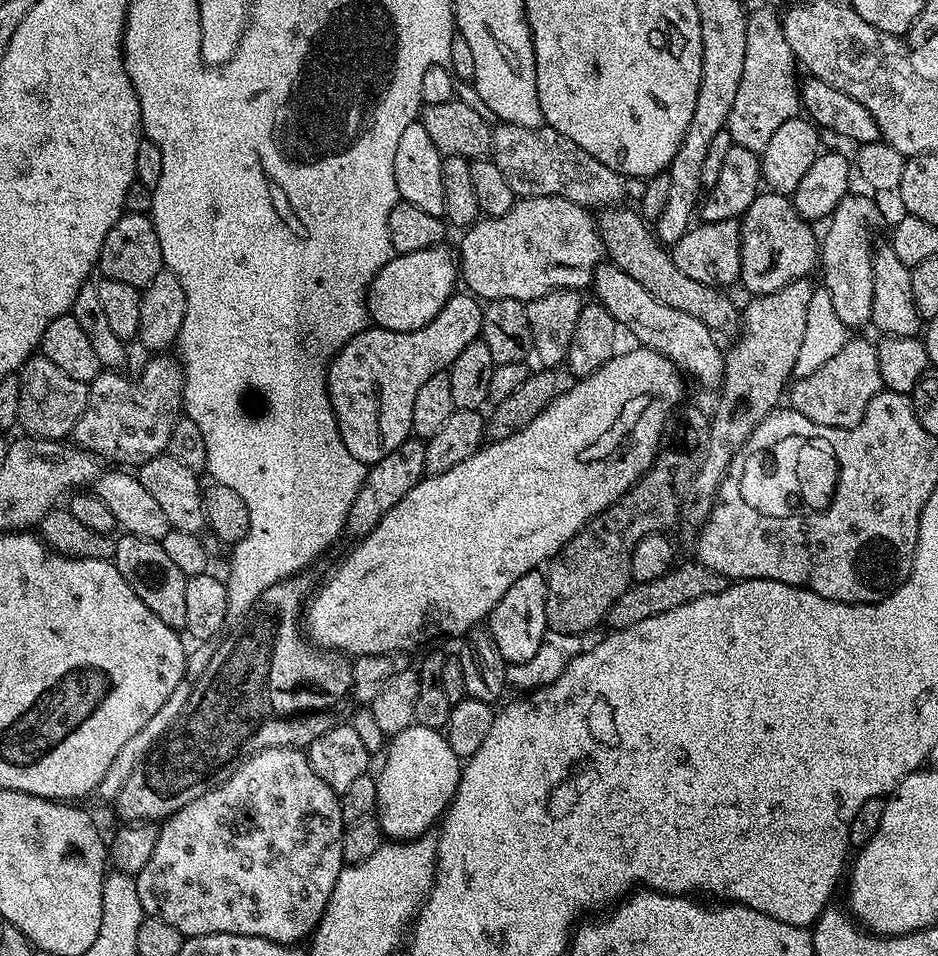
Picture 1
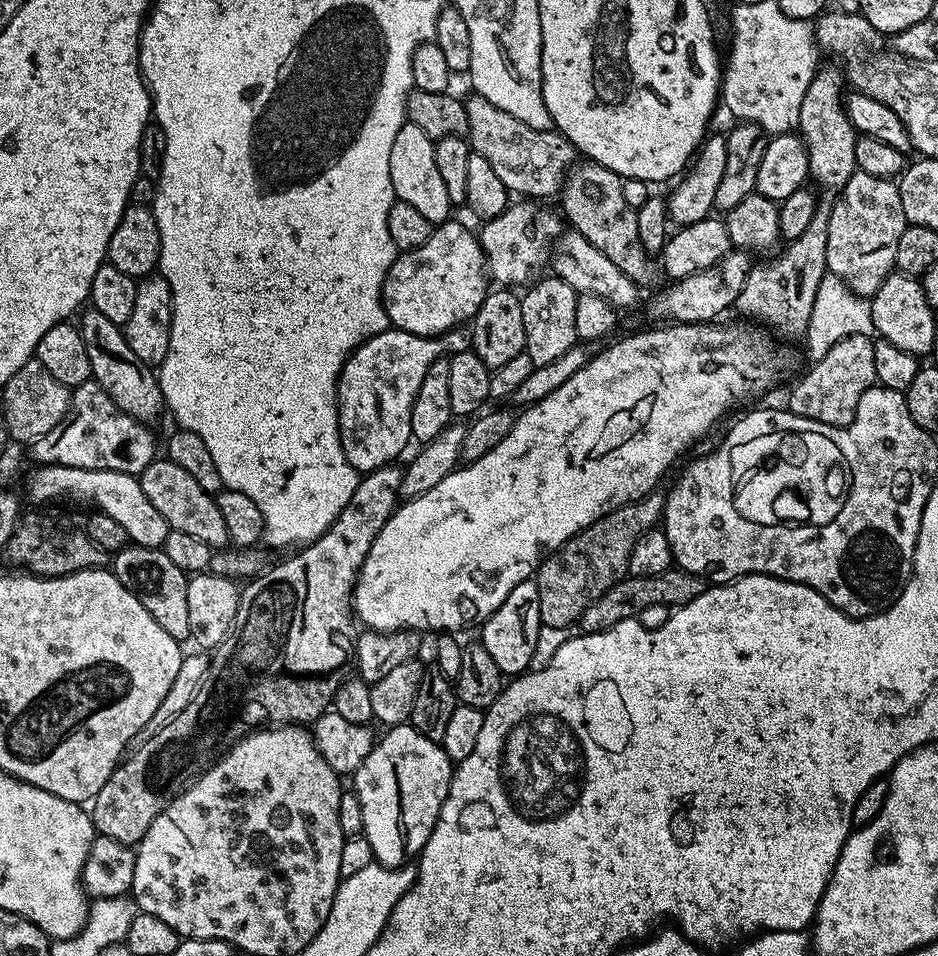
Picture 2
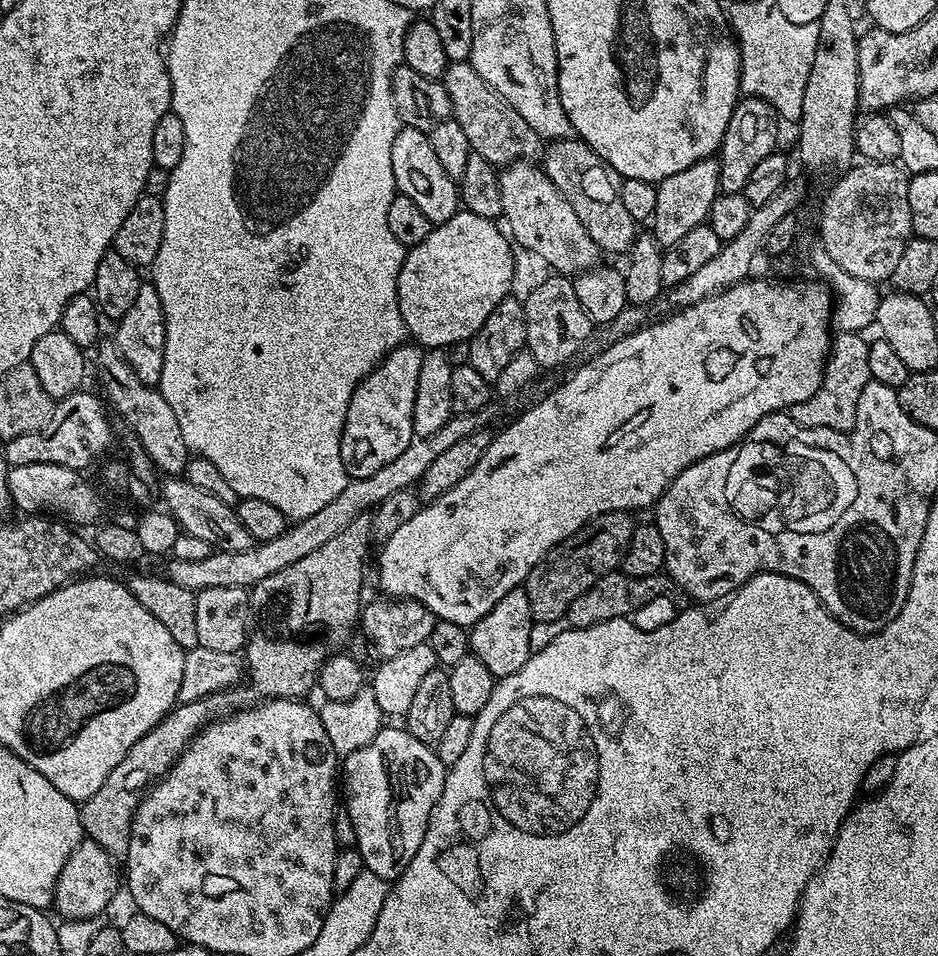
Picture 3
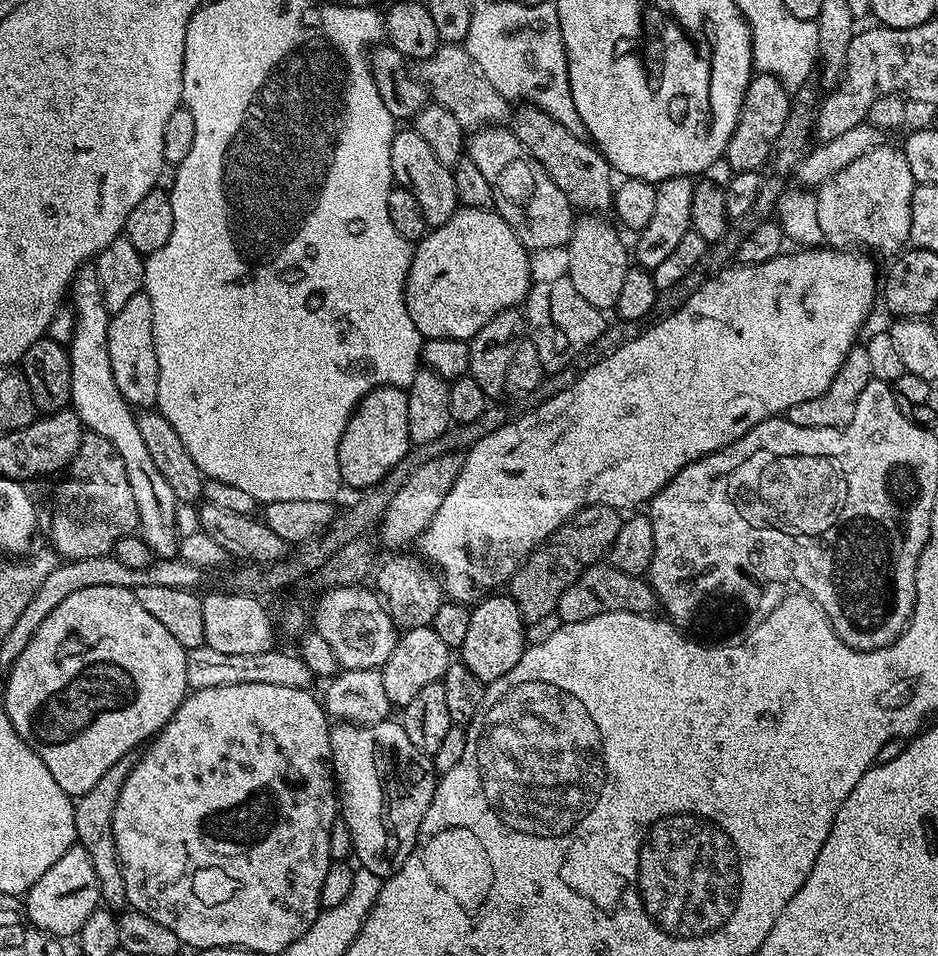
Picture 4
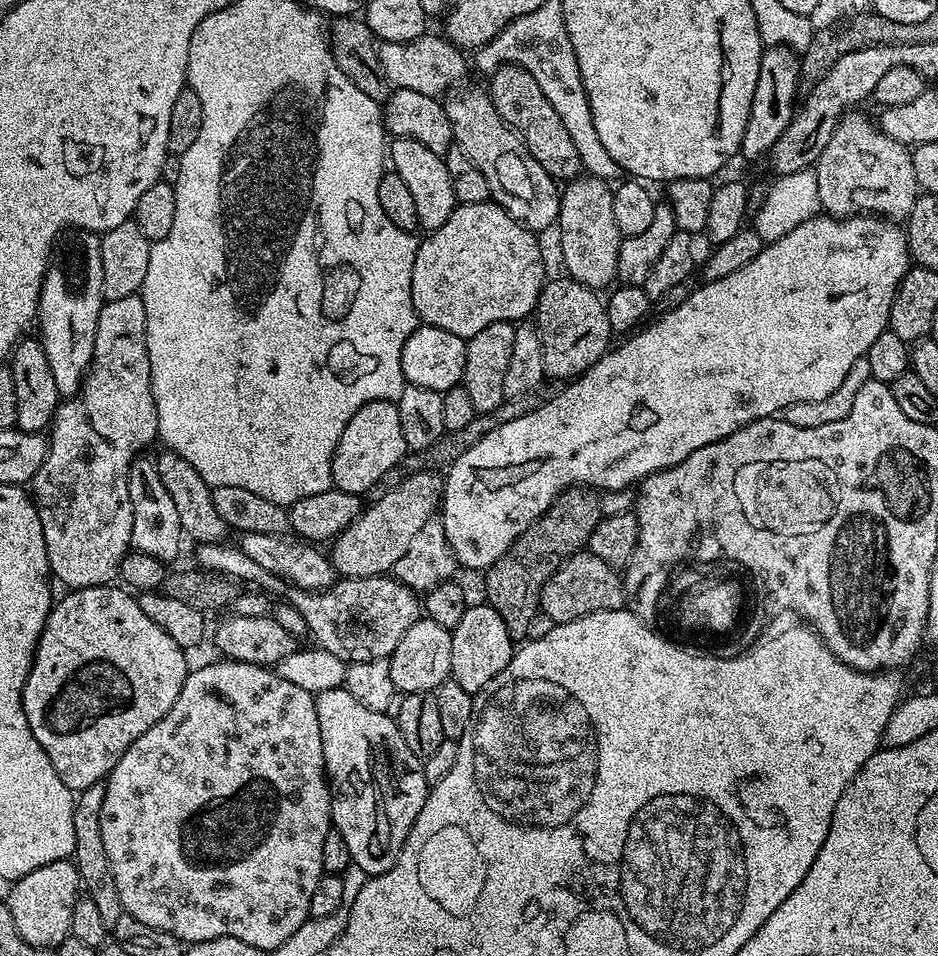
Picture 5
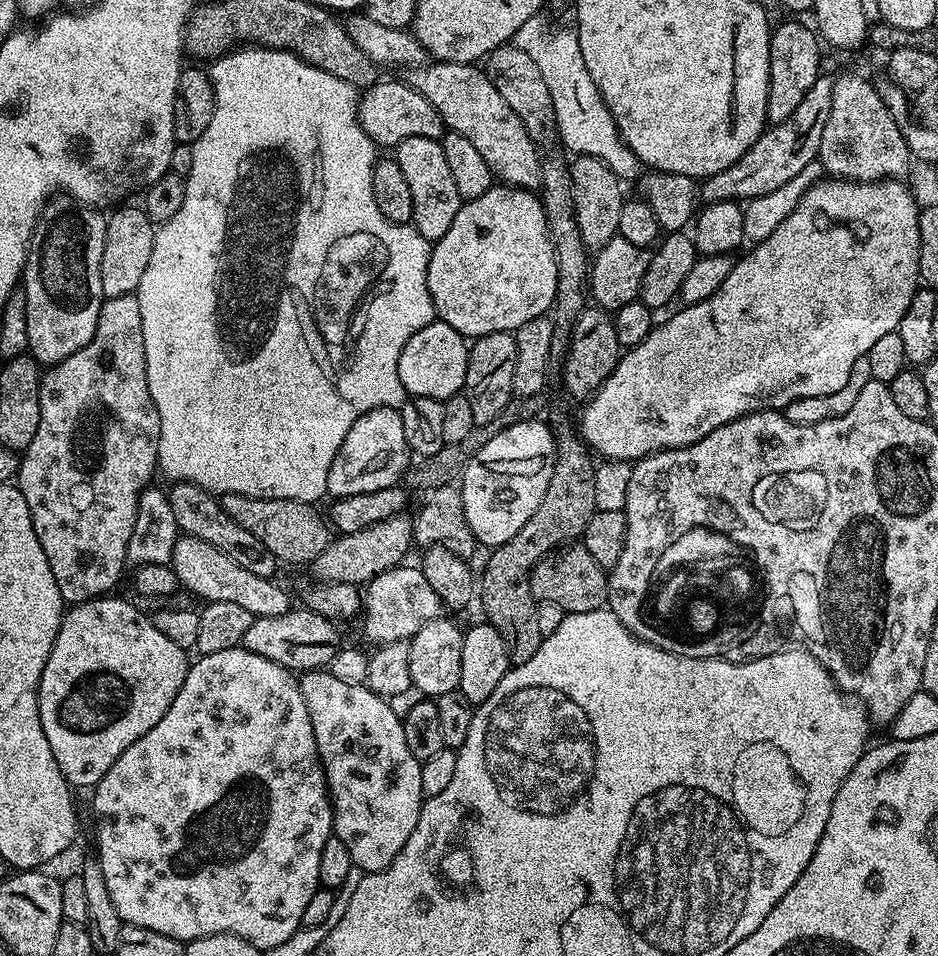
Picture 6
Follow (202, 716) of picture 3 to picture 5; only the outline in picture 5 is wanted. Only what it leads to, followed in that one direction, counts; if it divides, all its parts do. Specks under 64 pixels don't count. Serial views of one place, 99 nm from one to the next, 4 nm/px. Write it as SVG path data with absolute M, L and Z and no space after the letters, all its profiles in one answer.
M103 783L83 789L75 797L74 806L74 850L72 856L83 891L98 905L102 922L112 930L118 918L125 914L122 898L118 898L118 886L114 886L114 878L110 874L110 862L106 858L106 846L102 842L102 800L106 798Z

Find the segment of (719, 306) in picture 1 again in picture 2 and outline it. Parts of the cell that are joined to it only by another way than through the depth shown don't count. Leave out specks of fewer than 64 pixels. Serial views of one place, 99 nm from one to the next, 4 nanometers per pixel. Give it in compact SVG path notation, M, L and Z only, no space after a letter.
M591 162L573 164L564 177L562 216L567 223L568 220L572 223L569 225L575 232L582 234L582 238L590 242L590 246L598 246L598 250L602 250L602 254L606 254L606 258L610 258L610 262L614 262L614 266L618 266L618 270L626 274L626 278L633 280L637 288L656 290L661 287L662 268L654 259L653 253L642 246L642 238L638 238L636 209L622 195L623 185L624 180L606 166Z

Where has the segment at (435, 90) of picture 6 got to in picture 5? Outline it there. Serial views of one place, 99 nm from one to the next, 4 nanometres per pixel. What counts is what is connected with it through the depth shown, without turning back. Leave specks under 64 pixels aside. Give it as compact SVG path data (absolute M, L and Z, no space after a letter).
M483 87L455 92L443 101L446 118L450 118L452 139L455 147L462 149L466 158L482 170L486 182L490 182L492 200L531 232L540 234L543 228L551 224L553 227L560 218L561 189L557 181L536 161L534 154L530 154L528 147L520 141L519 134L504 121L502 114L498 114L492 97Z

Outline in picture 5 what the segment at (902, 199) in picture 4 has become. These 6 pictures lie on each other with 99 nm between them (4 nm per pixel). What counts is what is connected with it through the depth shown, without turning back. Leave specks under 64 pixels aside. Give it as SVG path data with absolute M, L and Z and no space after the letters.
M849 110L826 142L826 150L814 165L818 178L821 209L829 216L847 218L875 214L885 218L906 218L918 195L912 152L890 138L879 123L867 120L860 110Z

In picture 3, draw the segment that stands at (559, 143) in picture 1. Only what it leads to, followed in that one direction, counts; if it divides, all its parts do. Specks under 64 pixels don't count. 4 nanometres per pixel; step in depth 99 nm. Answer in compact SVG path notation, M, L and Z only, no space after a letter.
M452 62L444 71L442 82L450 94L452 103L451 119L462 126L466 138L470 141L473 152L482 154L486 162L497 166L515 164L518 160L528 160L532 155L539 153L542 148L542 137L538 135L492 87L474 70L471 63Z

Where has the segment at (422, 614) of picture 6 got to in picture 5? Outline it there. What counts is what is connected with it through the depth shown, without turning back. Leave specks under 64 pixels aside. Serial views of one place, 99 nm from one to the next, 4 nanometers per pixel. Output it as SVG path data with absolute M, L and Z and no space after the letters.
M386 574L360 579L345 577L318 593L291 587L286 600L302 614L309 633L315 636L319 647L342 658L347 664L387 659L403 635L422 616L419 595L395 577Z

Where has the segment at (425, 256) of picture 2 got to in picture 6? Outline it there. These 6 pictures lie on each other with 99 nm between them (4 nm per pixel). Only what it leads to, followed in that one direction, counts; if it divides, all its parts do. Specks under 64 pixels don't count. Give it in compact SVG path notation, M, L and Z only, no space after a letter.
M494 186L486 194L461 203L458 214L454 214L454 222L450 222L450 230L446 230L446 234L442 234L442 238L432 244L426 282L428 283L428 294L432 300L435 315L441 321L452 326L454 330L460 332L465 338L475 338L486 334L494 334L495 332L515 333L517 328L534 318L545 315L555 305L556 254L553 242L548 237L548 227L544 221L544 205L537 197L535 200L532 196L535 195L528 190L521 190L511 186Z

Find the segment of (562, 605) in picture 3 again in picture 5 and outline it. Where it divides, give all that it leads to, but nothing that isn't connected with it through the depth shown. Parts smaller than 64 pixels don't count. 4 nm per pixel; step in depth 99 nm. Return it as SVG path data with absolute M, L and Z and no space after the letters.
M587 486L567 488L567 490L544 511L544 515L539 516L537 520L532 523L532 527L527 528L525 532L508 547L506 554L502 554L502 558L498 558L498 562L494 562L491 568L487 569L485 576L488 577L484 580L484 588L488 591L488 596L486 596L487 603L491 604L494 610L498 610L498 614L502 614L502 620L506 622L506 628L510 630L513 641L520 642L527 637L530 618L534 618L541 611L540 595L548 579L560 569L561 564L563 564L569 556L581 551L581 549L587 545L588 539L591 538L594 534L594 530L599 526L602 519L602 511L600 512L600 500L596 496L599 495Z

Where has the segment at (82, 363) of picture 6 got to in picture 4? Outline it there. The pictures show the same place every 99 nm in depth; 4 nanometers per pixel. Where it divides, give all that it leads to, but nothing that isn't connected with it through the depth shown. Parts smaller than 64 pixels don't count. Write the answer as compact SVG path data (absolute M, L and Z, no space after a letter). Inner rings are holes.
M141 290L122 306L122 310L115 313L108 321L108 349L110 350L110 366L114 370L114 382L129 404L140 410L153 407L158 398L158 358L154 350L154 310L150 306L150 298ZM85 435L64 478L52 500L50 544L57 556L65 561L107 556L118 541L139 529L138 506L134 506L134 494L126 478L126 466L122 466L118 450L114 450L106 438Z

